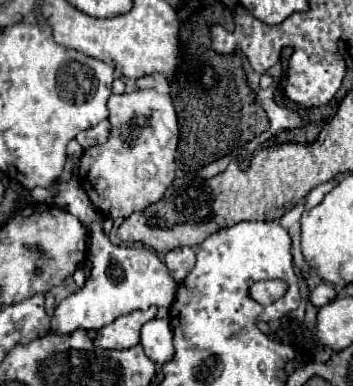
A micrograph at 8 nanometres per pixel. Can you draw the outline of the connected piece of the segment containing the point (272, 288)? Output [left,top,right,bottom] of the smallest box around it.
[249,279,287,305]

